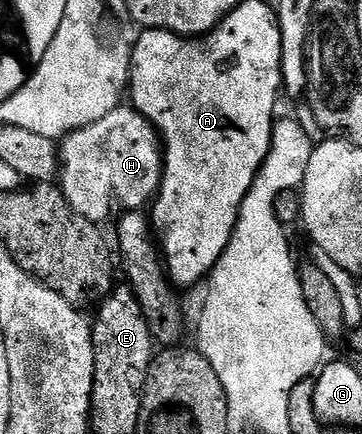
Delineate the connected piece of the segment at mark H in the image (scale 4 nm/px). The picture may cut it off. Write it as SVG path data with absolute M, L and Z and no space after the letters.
M120 107L109 111L105 119L97 119L97 123L62 138L57 185L74 213L104 223L115 205L139 211L154 198L163 178L163 156L161 138L154 125L133 107Z

